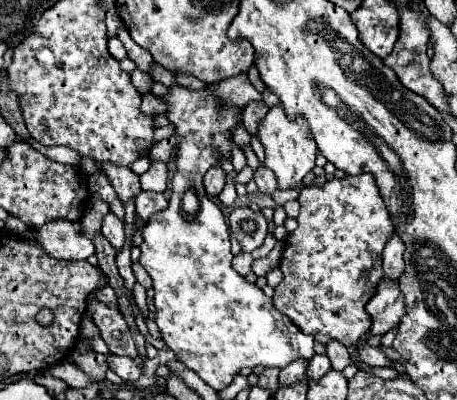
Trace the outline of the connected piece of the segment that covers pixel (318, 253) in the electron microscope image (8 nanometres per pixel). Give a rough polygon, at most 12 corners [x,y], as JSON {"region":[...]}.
{"region":[[371,174],[299,192],[273,304],[323,346],[371,326],[393,220]]}

